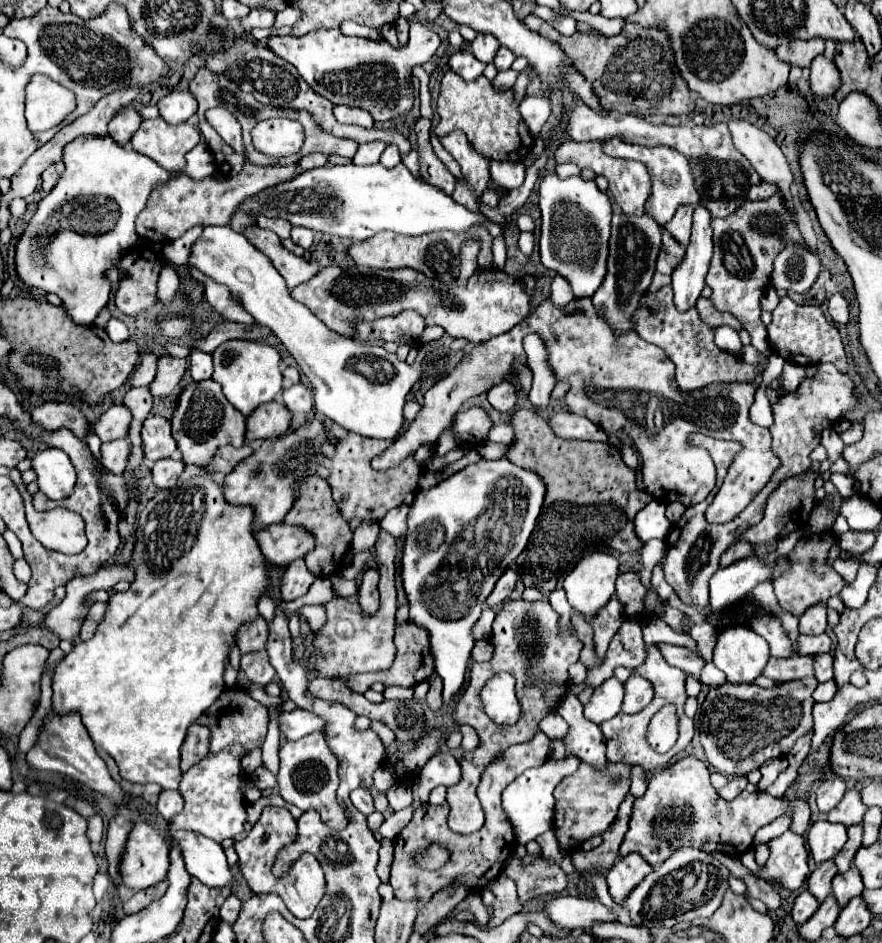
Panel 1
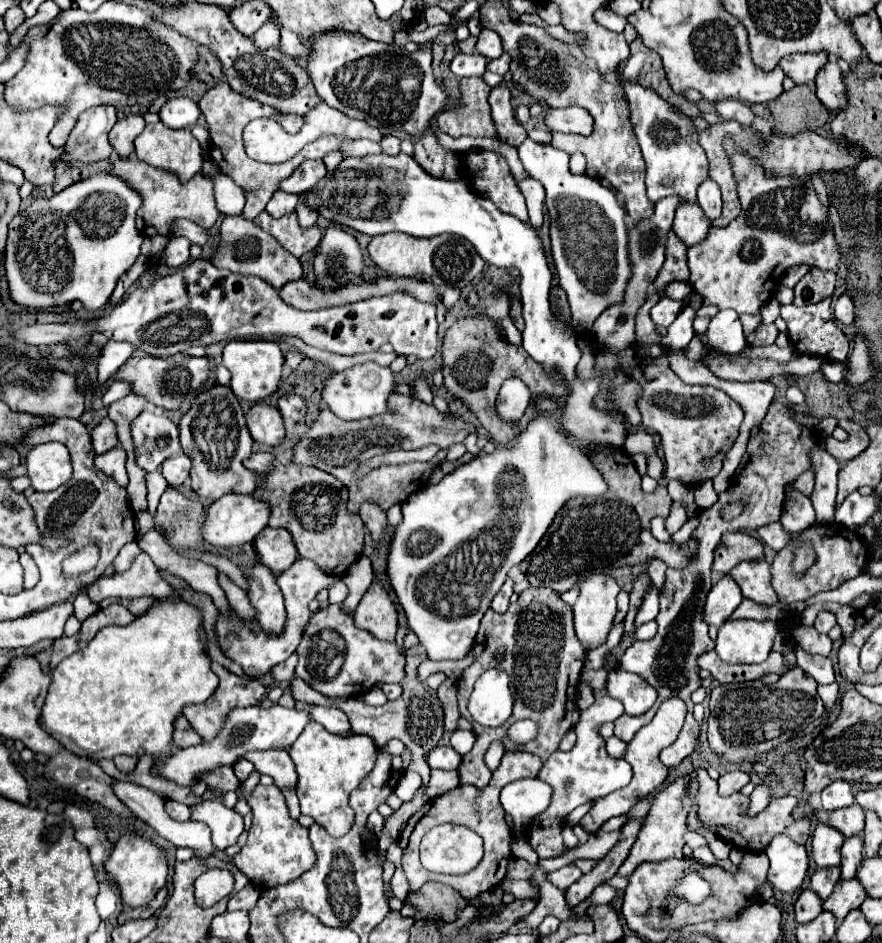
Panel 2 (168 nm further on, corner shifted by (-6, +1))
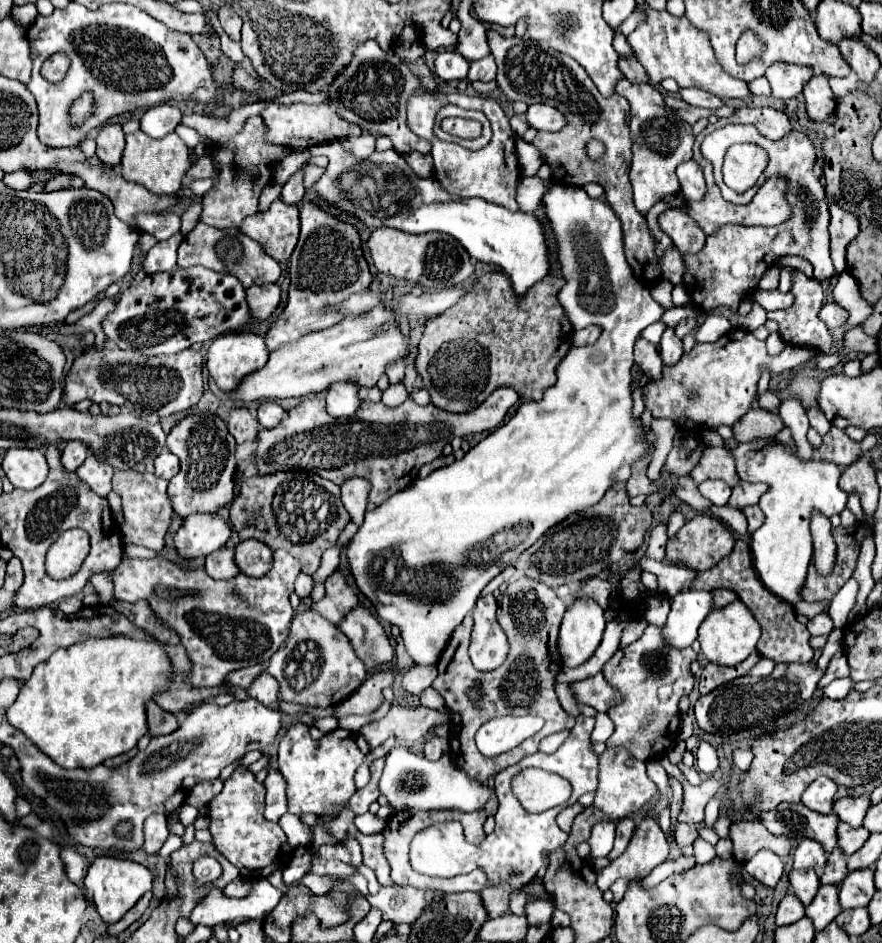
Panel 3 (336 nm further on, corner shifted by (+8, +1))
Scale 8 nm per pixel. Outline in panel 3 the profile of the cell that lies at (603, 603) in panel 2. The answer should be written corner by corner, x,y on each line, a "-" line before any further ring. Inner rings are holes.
576,598
564,612
562,626
560,626
560,638
558,638
558,650
562,656
564,666
576,668
578,664
586,662
594,650
600,644
602,632
604,632
606,620
604,620
604,610
592,600
592,598

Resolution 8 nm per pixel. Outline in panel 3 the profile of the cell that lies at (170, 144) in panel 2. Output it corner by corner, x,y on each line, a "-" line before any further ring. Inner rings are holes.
142,130
134,134
126,134
126,148
122,156
122,174
126,180
142,184
154,194
176,194
182,186
182,178
192,166
188,158
186,144
178,138
178,134
168,134
162,140
154,140
146,136

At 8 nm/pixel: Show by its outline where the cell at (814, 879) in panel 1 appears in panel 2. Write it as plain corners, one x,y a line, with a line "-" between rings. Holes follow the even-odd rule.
834,866
834,868
820,868
820,870
816,870
816,872
812,874
812,878
810,878
810,888
812,888
822,900
826,900
826,898
832,894
832,890
834,890
834,886
836,886
838,880
840,880
840,868
838,868
838,866

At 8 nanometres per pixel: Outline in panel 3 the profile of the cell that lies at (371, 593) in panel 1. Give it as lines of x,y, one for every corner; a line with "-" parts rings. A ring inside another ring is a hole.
362,604
352,608
338,628
350,638
356,656
366,664
366,670
372,672
374,666
394,660
394,648
378,622
378,618

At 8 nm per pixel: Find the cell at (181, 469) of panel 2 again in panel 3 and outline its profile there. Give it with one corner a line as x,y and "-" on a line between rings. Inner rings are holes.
162,452
162,454
154,460
154,468
156,468
154,474
156,474
158,478
170,480
172,476
178,474
180,464
178,464
178,458
176,458
174,454
170,454
170,452

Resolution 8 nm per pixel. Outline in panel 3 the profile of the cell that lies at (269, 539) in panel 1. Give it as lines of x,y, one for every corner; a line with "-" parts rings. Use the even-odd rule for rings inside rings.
256,538
242,540
236,546
236,556
234,558
236,558
236,564
238,564
240,572
246,574
246,576
262,576
272,566
272,550

